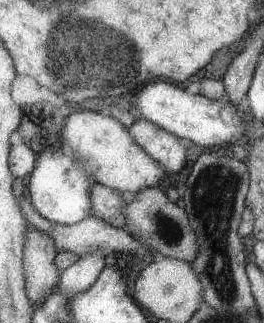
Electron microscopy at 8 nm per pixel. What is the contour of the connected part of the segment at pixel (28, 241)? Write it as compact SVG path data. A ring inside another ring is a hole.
M28 223L23 242L23 273L32 306L58 284L60 271L54 264L56 253L50 235Z

